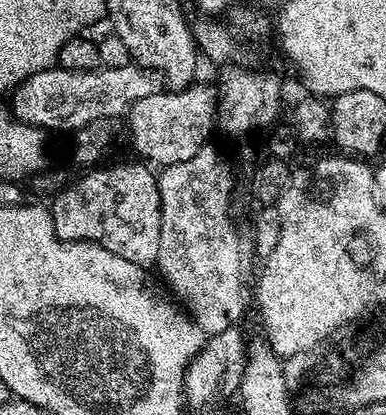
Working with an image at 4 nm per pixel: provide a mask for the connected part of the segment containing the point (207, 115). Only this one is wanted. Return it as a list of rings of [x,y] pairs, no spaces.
[[[194,83],[181,91],[157,91],[146,95],[138,103],[134,103],[126,114],[126,133],[132,136],[132,145],[153,166],[163,167],[174,163],[186,163],[186,159],[194,159],[198,151],[202,151],[209,144],[208,136],[218,121],[218,89],[213,85]]]

